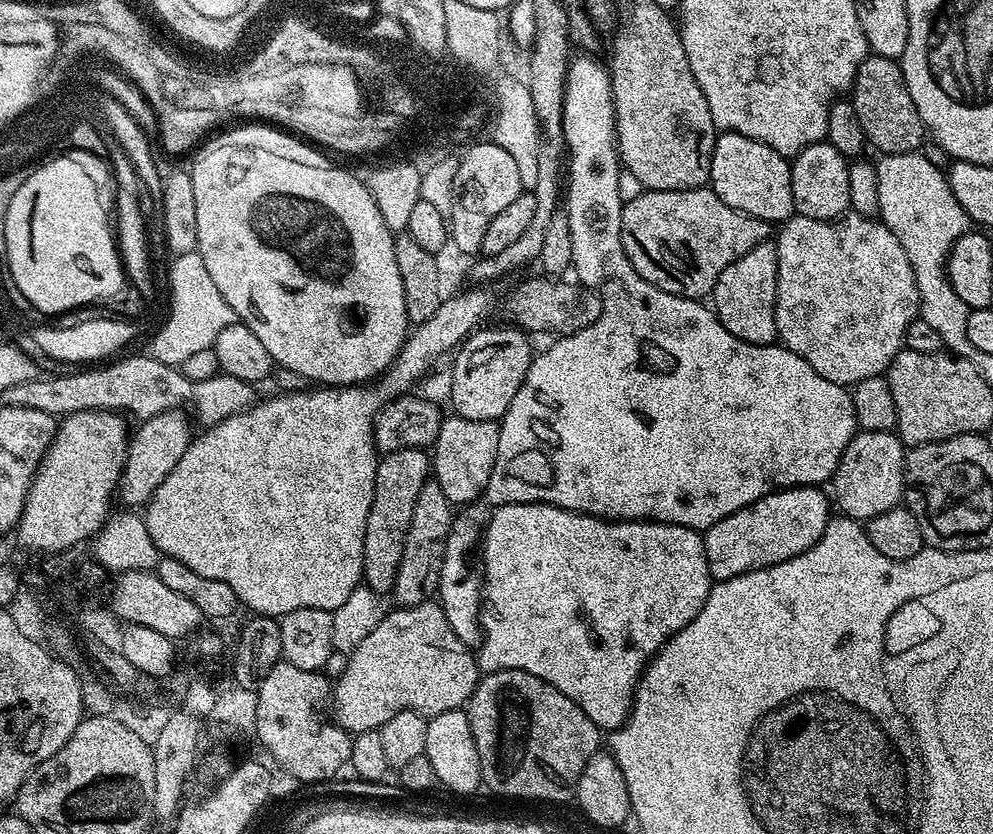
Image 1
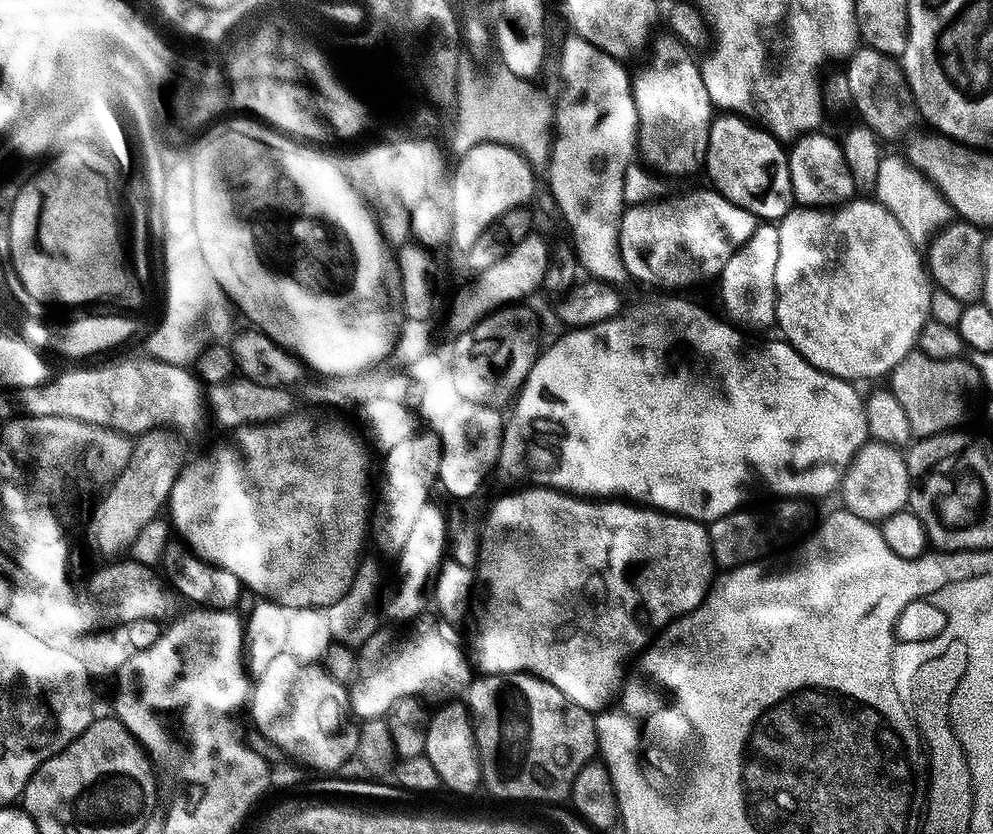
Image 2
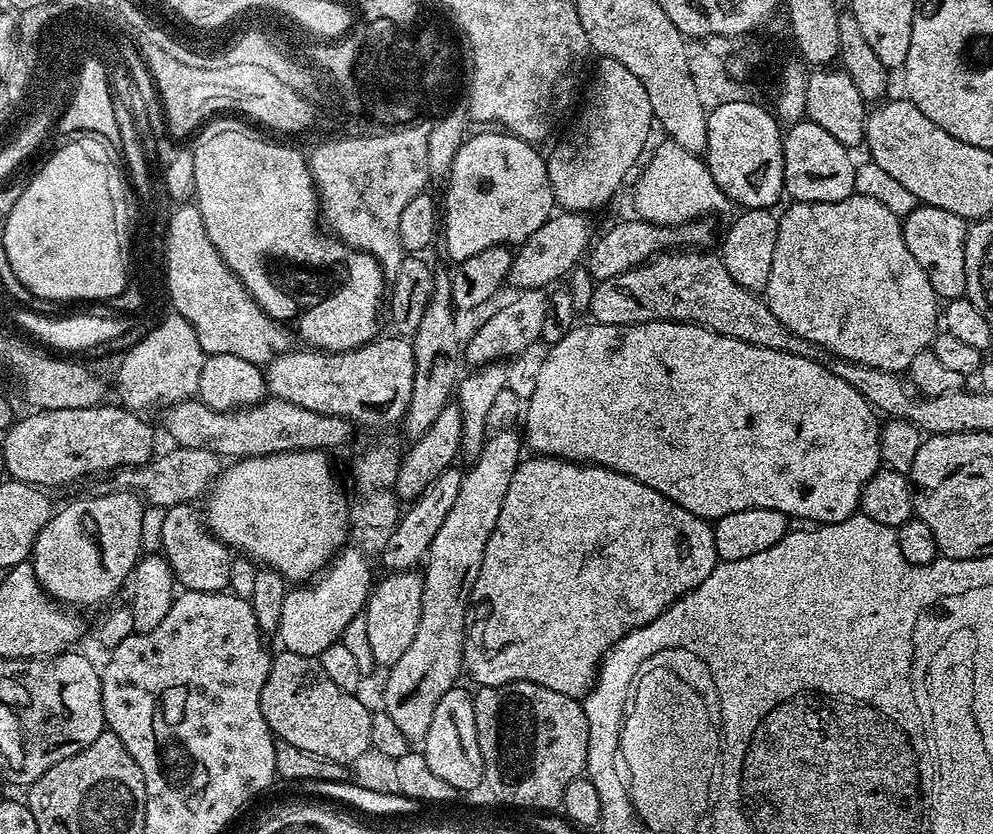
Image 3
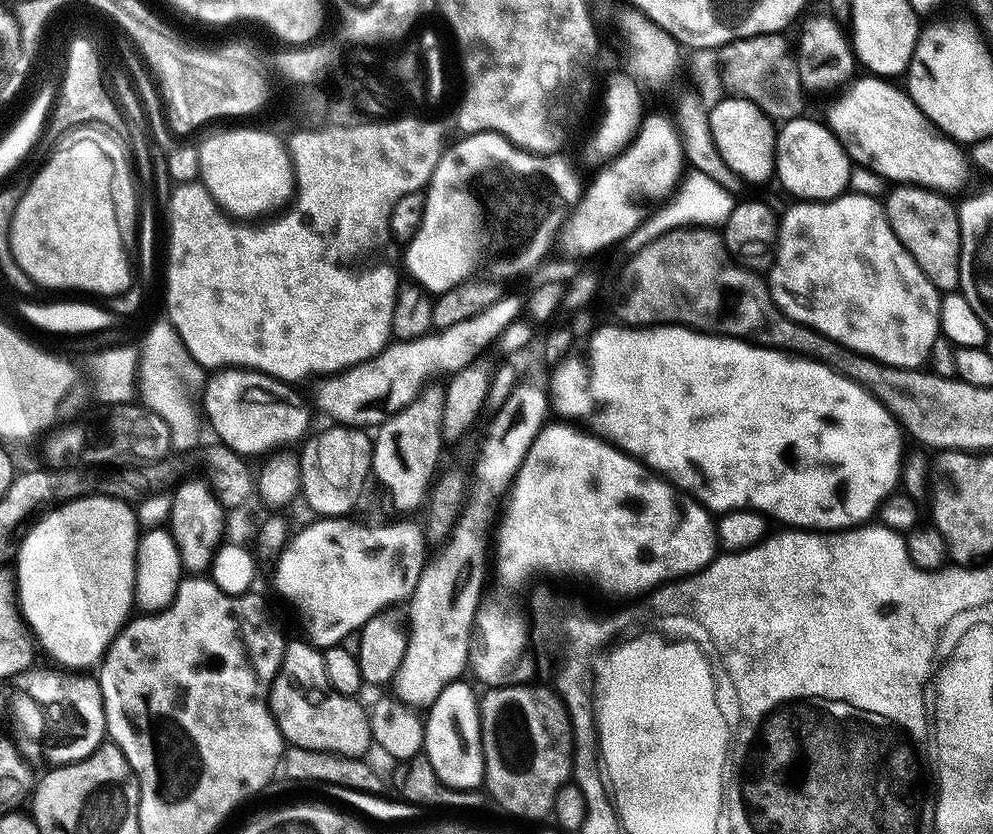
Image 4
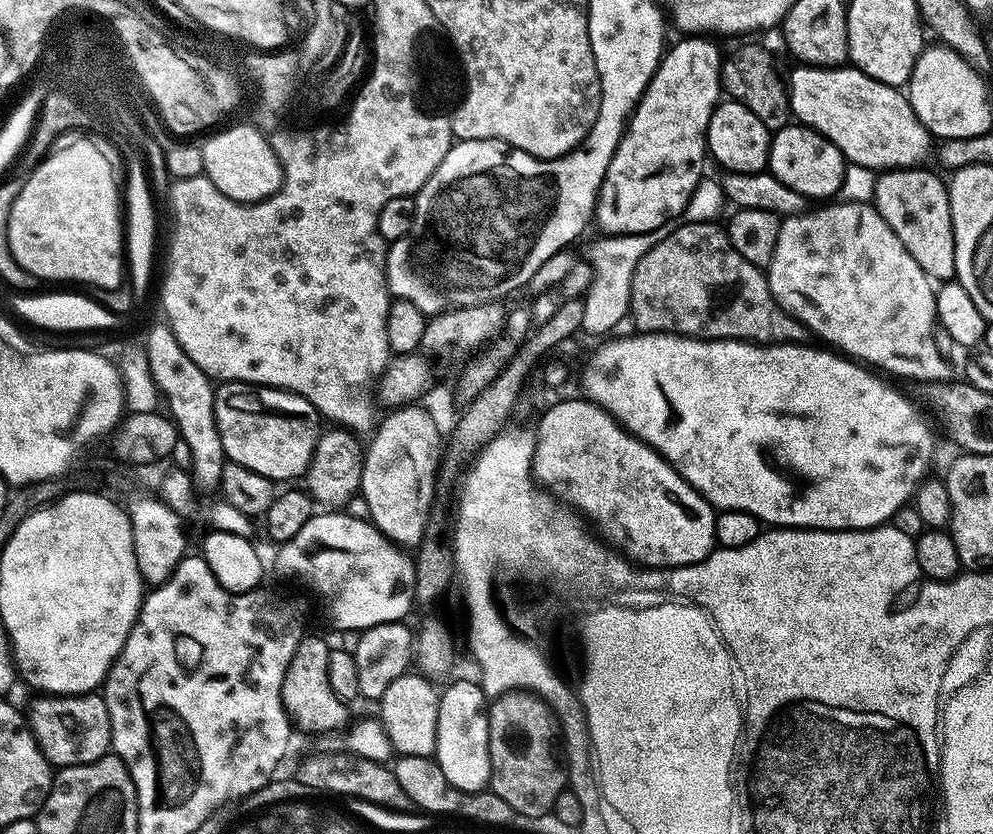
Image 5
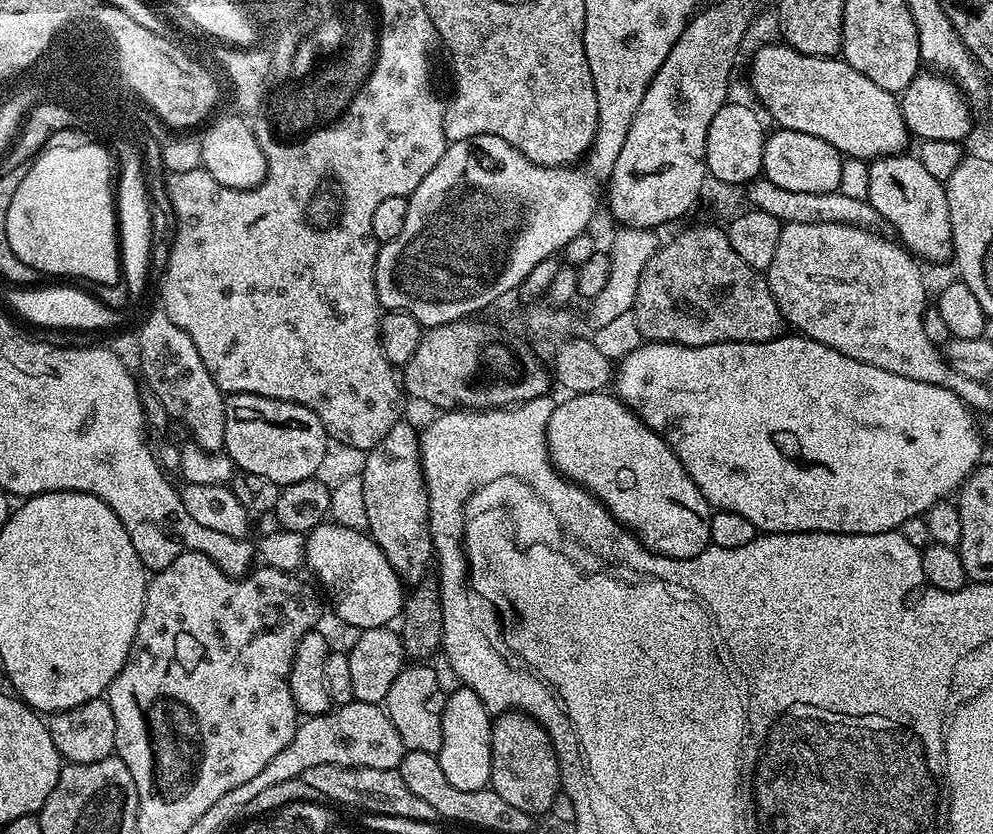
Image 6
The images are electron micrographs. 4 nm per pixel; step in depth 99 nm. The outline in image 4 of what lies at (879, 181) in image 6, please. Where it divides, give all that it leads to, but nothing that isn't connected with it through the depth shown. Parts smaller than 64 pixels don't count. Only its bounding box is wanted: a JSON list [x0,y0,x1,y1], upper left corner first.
[883,186,960,294]

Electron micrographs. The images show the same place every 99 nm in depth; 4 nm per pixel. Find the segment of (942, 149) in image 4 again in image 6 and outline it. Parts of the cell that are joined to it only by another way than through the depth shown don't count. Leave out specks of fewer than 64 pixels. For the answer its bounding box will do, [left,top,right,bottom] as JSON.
[752,42,910,162]

